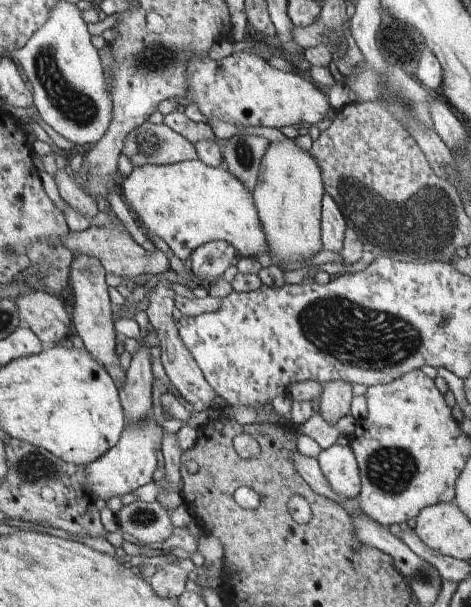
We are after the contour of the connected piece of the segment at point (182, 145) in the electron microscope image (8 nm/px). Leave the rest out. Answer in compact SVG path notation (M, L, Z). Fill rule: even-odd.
M148 121L144 122L144 124L141 124L128 134L124 144L122 153L130 158L134 167L144 166L145 164L169 165L198 158L195 145L185 136L178 134L164 123L154 124Z

